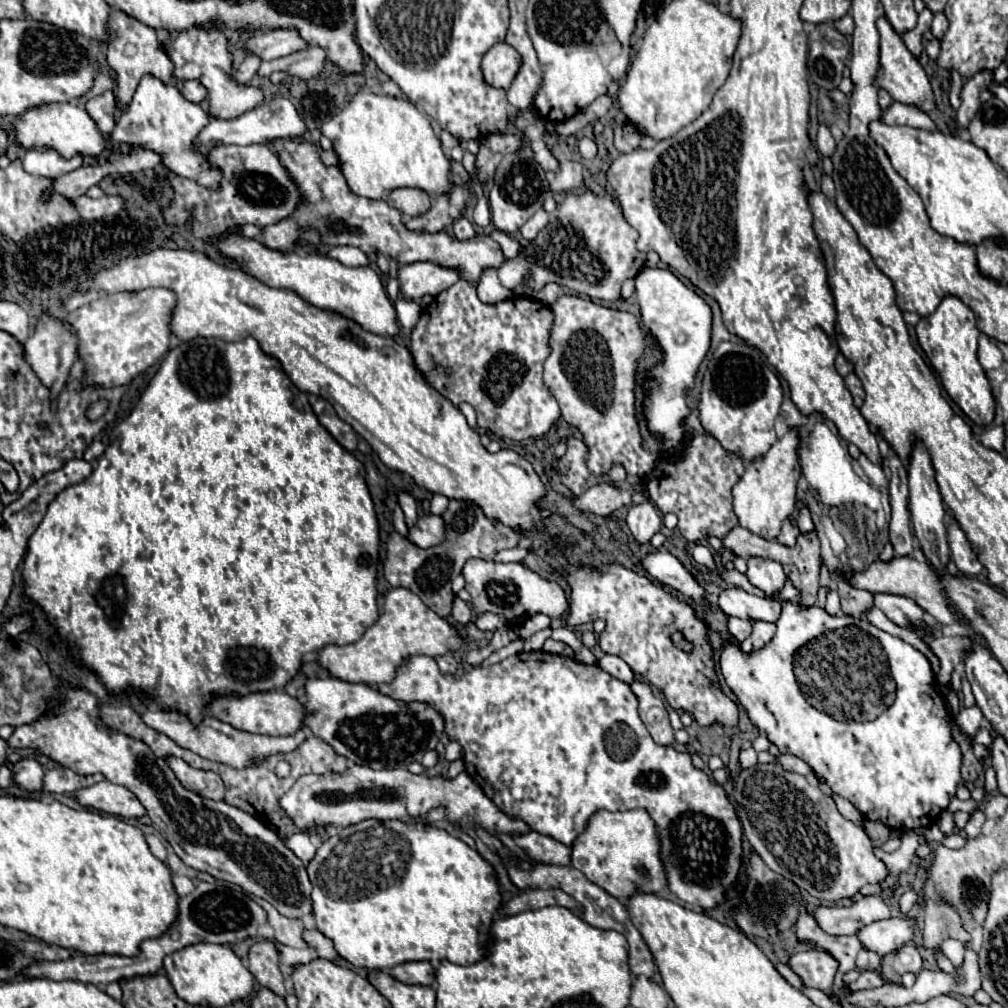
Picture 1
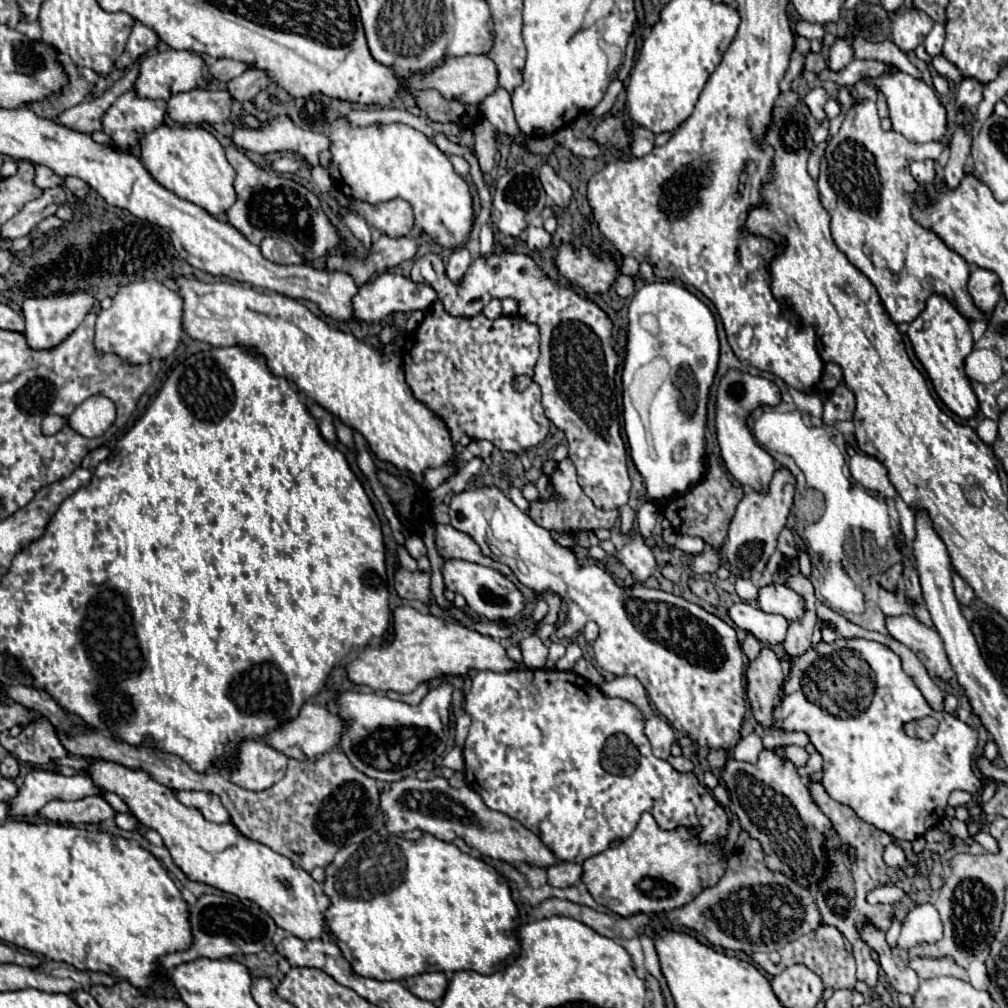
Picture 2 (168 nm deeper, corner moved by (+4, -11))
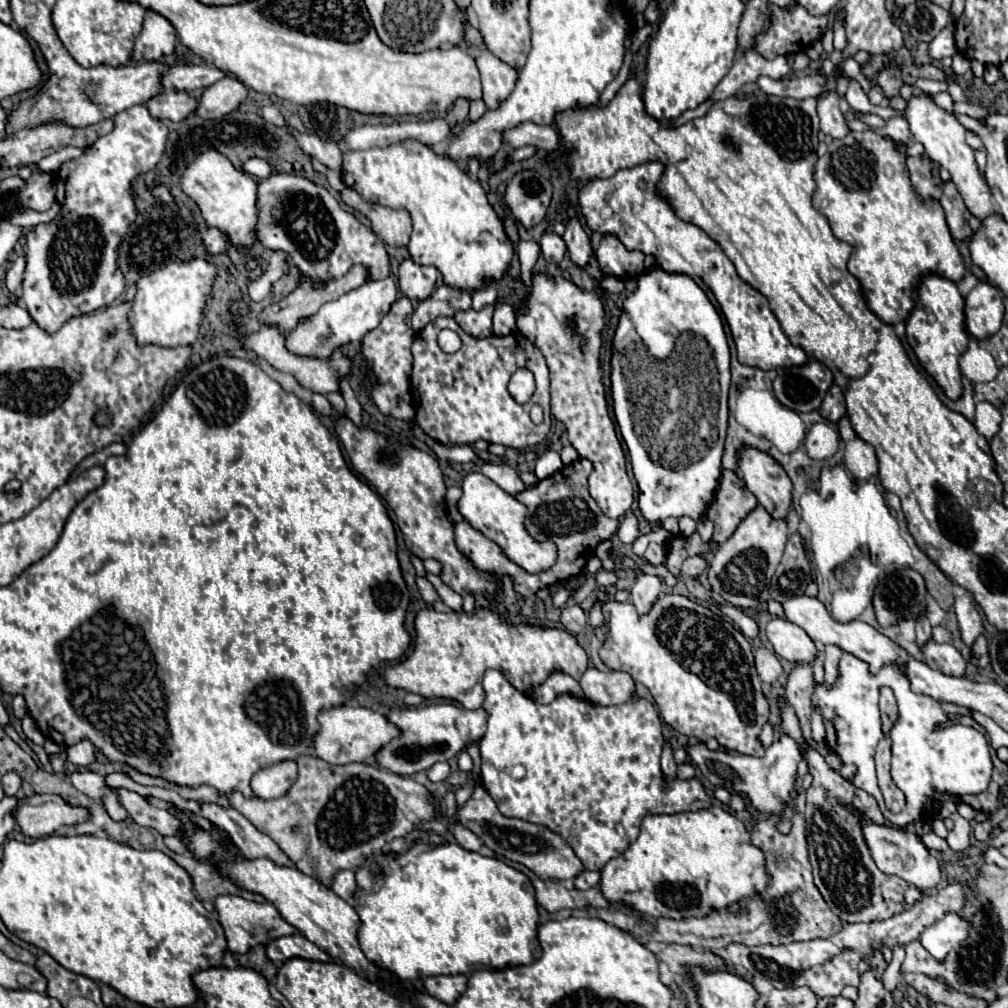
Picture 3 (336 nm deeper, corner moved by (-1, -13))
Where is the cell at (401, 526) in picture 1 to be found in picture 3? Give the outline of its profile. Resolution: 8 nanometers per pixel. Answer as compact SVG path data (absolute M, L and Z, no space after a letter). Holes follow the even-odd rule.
M428 573L428 581L434 585L434 589L436 589L440 601L442 601L444 605L448 605L448 607L454 609L454 611L460 611L460 609L462 609L462 597L460 597L456 591L452 591L440 577Z

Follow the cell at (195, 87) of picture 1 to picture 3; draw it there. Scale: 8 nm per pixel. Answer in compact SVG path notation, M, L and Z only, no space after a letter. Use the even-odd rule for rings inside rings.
M162 91L160 95L154 95L152 99L148 99L146 107L154 119L180 121L192 115L196 107L196 99L192 99L184 91Z

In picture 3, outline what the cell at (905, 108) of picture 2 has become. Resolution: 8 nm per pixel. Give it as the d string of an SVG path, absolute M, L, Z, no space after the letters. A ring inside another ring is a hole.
M926 95L920 97L912 97L908 101L908 109L906 109L906 119L910 123L910 131L914 141L920 141L928 153L928 157L936 163L940 163L940 167L944 167L950 173L950 179L954 181L956 189L960 191L960 197L964 199L964 205L968 207L968 211L978 217L980 221L984 221L988 215L996 213L996 207L992 203L992 195L990 195L990 187L984 179L984 175L980 173L976 159L974 159L974 151L966 145L966 129L958 123L958 119L952 113L946 113L944 109L940 109L938 105L934 105Z

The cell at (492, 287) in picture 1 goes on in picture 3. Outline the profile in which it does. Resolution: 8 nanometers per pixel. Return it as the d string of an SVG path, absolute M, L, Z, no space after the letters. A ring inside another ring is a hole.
M498 305L494 309L494 333L512 335L516 331L516 311L512 305Z

